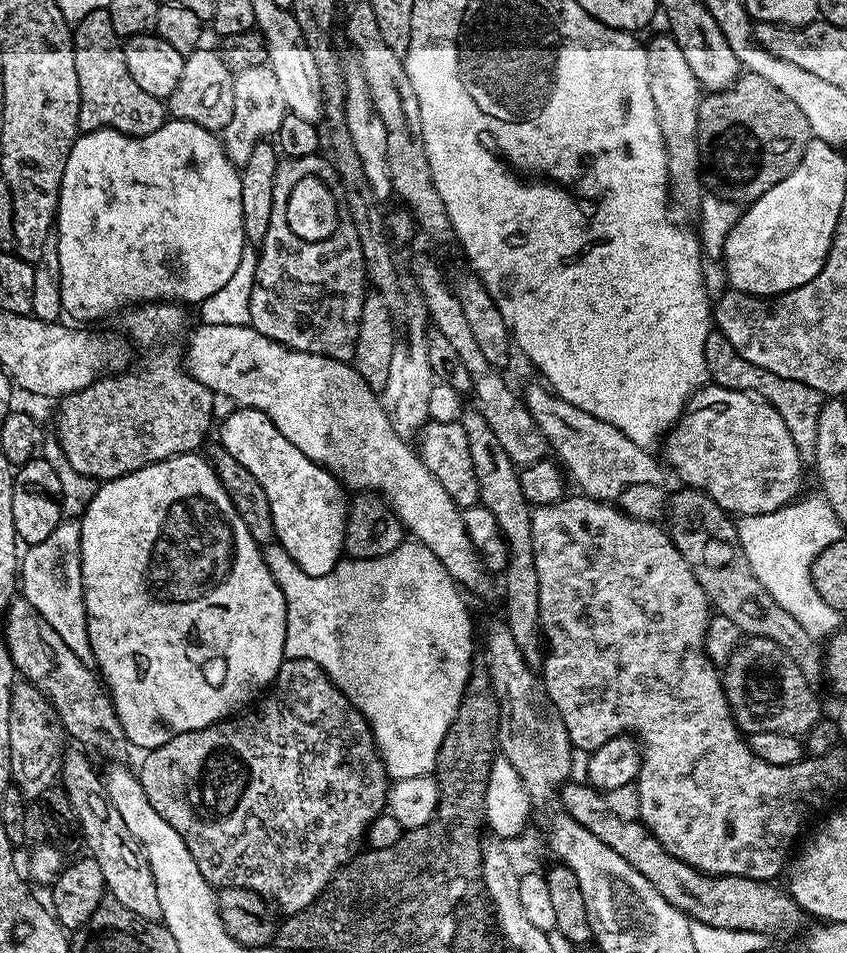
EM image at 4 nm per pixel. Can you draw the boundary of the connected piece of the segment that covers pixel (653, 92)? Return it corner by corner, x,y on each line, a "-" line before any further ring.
672,35
656,36
647,41
648,69
650,70
650,95
654,97
654,110
658,114
658,126
662,130
664,149
666,150
666,164
668,166
668,182
671,195
680,204
699,205
702,197
700,190
700,172
702,176
702,161
698,146
698,106
702,99
702,89
698,78
694,78
694,70
686,62
686,54
678,46

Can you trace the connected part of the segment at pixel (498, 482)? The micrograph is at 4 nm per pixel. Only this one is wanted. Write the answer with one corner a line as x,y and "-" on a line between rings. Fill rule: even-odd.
475,407
468,408
462,417
466,430
466,442
470,442
470,458
474,458
474,474
478,474
480,504
494,514
504,541
508,544
508,566
502,573
504,579
504,604
508,609
502,613
518,650
533,666
542,660
542,633
538,614
538,570
534,566
534,542
532,541
532,508
526,494
522,494
517,464
506,454
502,442
498,442
490,422

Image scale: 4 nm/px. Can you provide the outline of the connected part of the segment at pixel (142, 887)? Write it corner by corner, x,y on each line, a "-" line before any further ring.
65,751
60,766
59,783
66,790
70,806
74,806
74,814
78,814
78,826
84,835
83,847
87,855
93,856
98,867
102,869
104,887
110,893
111,899
122,902
126,910
134,910
138,918
159,921
158,886
154,886
154,874
150,870
148,859
134,834
130,834
126,822
122,822
122,814
114,810
104,789
101,773
96,773
88,761
89,753
79,751

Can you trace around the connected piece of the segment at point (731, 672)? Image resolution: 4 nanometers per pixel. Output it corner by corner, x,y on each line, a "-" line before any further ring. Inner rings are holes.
747,637
733,652
721,680
736,725
745,735
784,733
804,738
821,720
820,700
800,664
773,639

